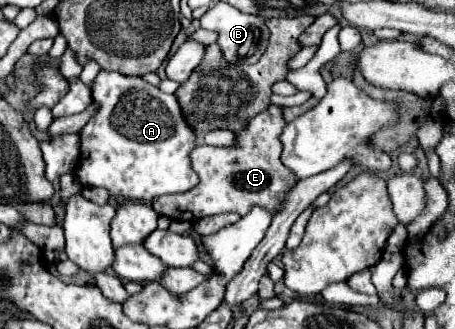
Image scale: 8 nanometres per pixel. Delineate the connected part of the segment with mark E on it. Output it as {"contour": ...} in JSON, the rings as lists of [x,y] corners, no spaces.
{"contour":[[[271,104],[265,112],[251,118],[249,126],[237,134],[235,148],[215,148],[201,144],[191,152],[191,166],[199,176],[199,186],[189,192],[159,196],[151,202],[153,210],[159,216],[171,220],[199,220],[205,216],[215,216],[221,212],[237,212],[245,216],[251,206],[263,206],[273,214],[279,212],[283,198],[297,184],[295,176],[281,164],[281,142],[279,134],[285,126],[281,108]]]}

